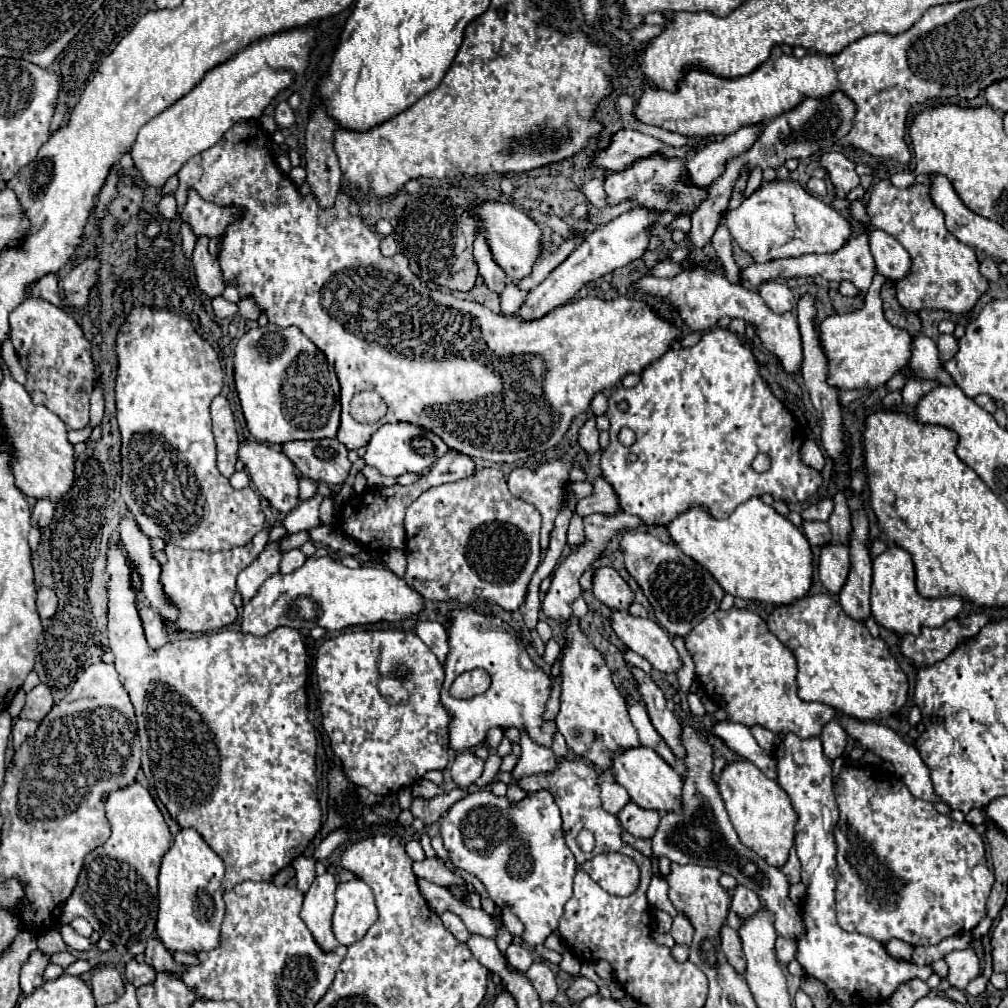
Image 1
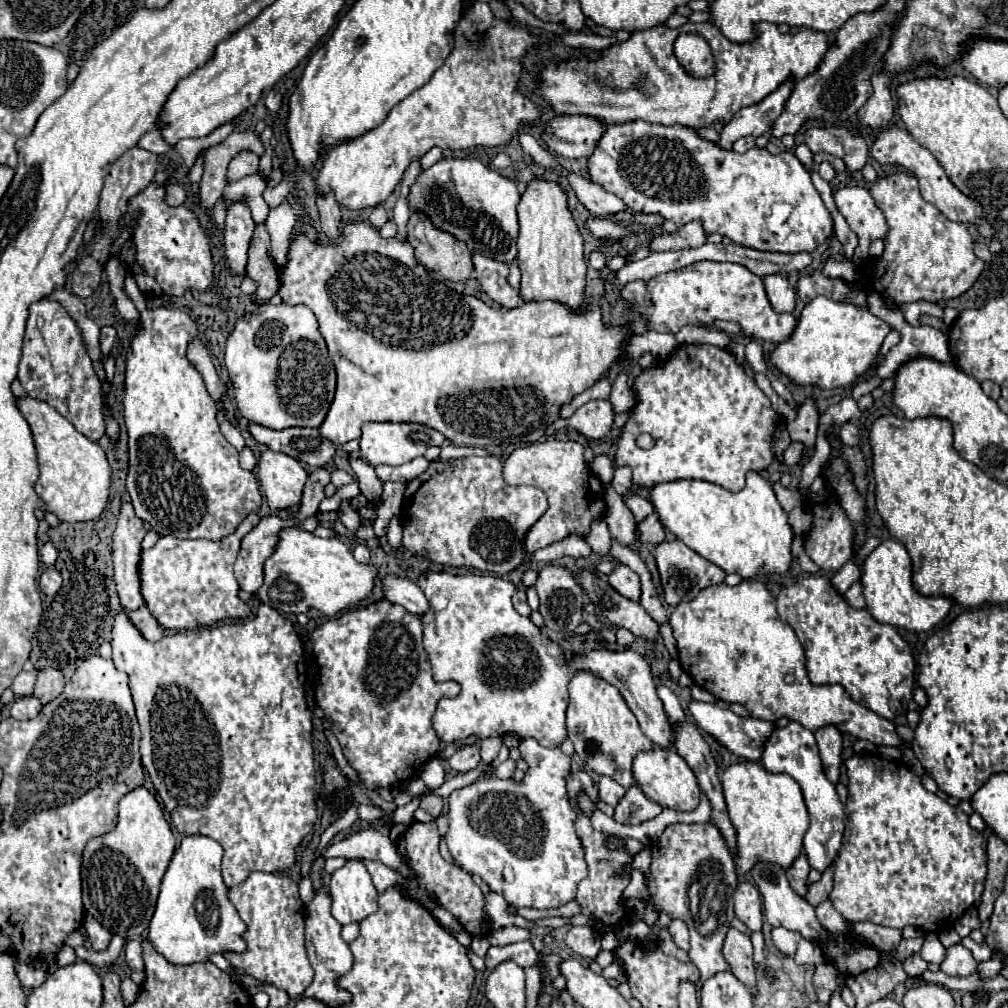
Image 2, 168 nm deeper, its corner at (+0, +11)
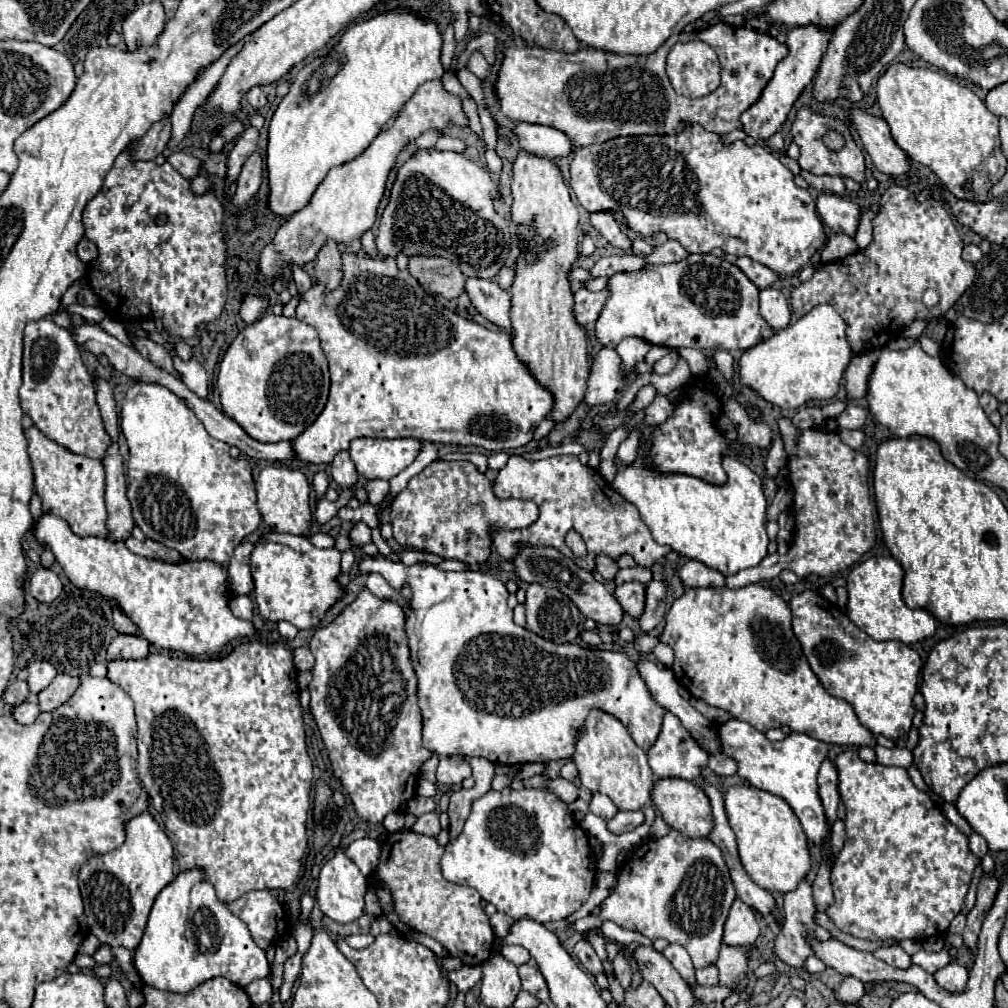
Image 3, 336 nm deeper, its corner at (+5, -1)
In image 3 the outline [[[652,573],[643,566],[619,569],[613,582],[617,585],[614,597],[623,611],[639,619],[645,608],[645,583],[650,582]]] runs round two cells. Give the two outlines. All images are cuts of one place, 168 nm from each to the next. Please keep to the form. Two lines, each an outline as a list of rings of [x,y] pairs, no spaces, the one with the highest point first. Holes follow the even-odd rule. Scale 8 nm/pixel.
[[[632,566],[632,568],[619,569],[613,582],[616,585],[623,584],[625,582],[642,582],[645,584],[652,579],[652,573],[648,568],[643,566]]]
[[[632,581],[617,585],[614,597],[624,612],[639,619],[645,608],[645,584]]]

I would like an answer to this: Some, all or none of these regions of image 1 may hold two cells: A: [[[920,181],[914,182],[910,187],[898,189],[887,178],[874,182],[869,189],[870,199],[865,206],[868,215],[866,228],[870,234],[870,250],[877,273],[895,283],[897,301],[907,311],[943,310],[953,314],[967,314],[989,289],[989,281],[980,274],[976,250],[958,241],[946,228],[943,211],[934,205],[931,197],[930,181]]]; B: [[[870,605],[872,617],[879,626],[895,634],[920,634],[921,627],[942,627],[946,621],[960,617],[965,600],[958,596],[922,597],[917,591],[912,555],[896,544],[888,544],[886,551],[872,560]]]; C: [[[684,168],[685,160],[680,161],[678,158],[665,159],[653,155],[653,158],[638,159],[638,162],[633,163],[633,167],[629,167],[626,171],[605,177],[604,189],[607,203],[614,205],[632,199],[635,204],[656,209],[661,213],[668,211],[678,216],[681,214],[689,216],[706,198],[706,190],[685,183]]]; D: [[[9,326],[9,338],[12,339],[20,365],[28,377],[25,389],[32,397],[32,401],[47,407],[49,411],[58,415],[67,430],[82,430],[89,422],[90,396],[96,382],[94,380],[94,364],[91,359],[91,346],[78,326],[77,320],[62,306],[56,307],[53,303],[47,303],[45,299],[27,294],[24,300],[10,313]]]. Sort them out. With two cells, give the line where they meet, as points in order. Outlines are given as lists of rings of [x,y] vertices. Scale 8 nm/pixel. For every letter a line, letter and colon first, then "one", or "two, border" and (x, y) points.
A: two, border (868, 229), (878, 228), (891, 234), (909, 254), (911, 259), (909, 273), (895, 284)
B: one
C: one
D: one

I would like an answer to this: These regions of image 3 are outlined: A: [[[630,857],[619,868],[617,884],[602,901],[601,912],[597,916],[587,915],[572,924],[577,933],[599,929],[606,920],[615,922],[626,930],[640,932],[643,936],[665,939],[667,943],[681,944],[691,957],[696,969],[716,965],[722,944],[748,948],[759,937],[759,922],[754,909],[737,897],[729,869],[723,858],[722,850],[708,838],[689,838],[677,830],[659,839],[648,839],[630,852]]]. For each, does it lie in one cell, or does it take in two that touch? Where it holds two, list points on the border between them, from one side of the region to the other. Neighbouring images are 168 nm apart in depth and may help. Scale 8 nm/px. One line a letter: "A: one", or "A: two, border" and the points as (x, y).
A: two, border (737, 897), (728, 909), (721, 938), (722, 943)

